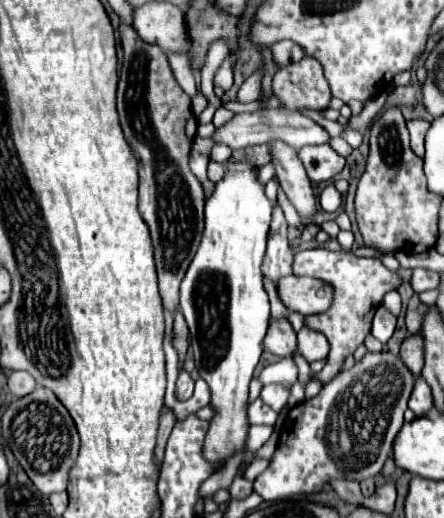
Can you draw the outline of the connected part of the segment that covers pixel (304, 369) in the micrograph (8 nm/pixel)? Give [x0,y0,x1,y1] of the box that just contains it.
[294,353,310,385]

